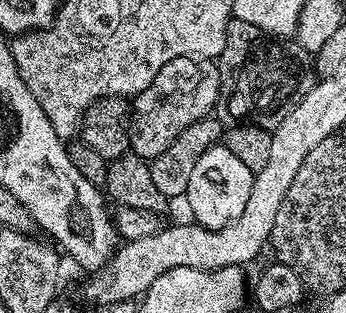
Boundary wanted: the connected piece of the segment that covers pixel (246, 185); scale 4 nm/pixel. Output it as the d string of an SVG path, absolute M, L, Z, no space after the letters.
M223 143L213 145L201 158L197 158L197 166L193 166L193 174L189 174L189 186L184 192L184 199L193 214L192 219L207 229L221 229L231 224L249 202L249 190L253 190L255 173L232 154Z

